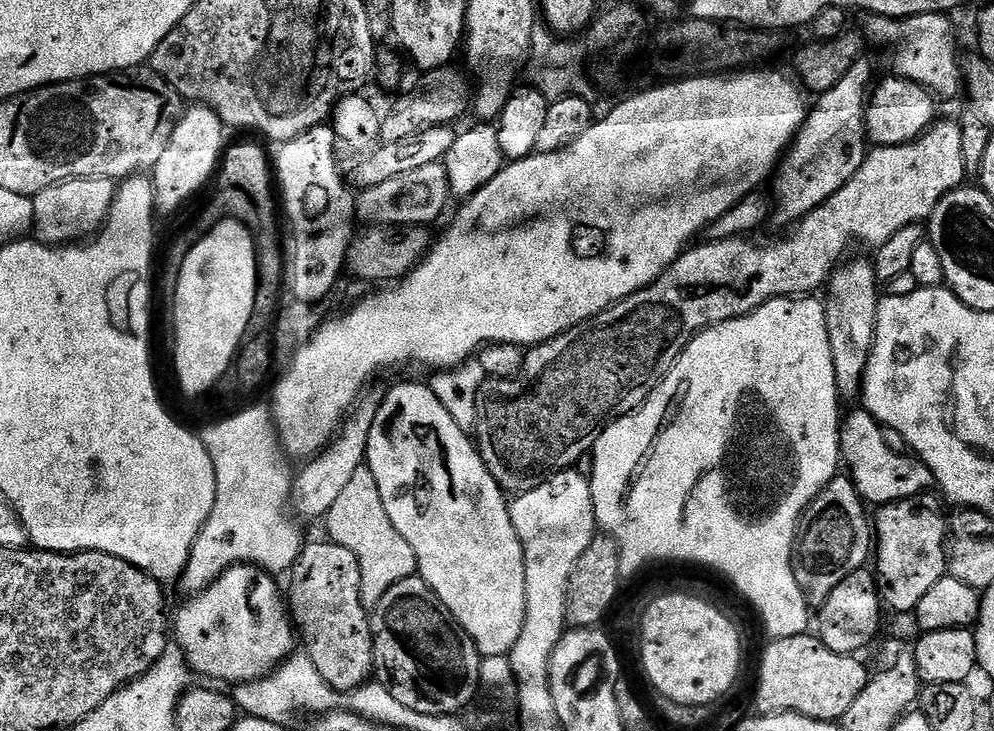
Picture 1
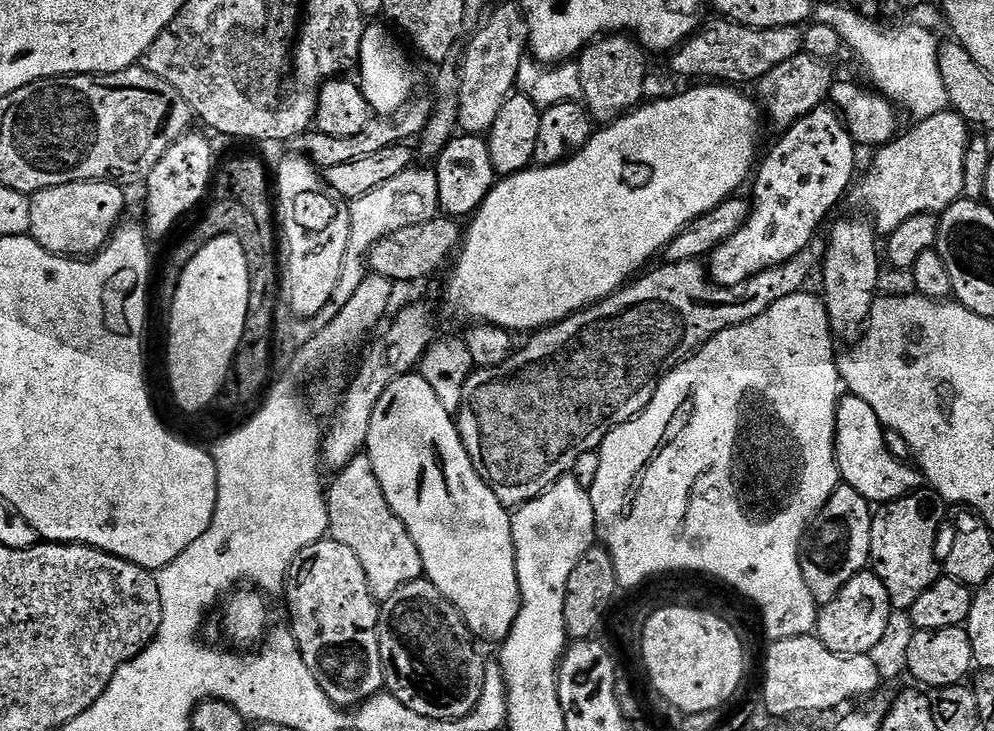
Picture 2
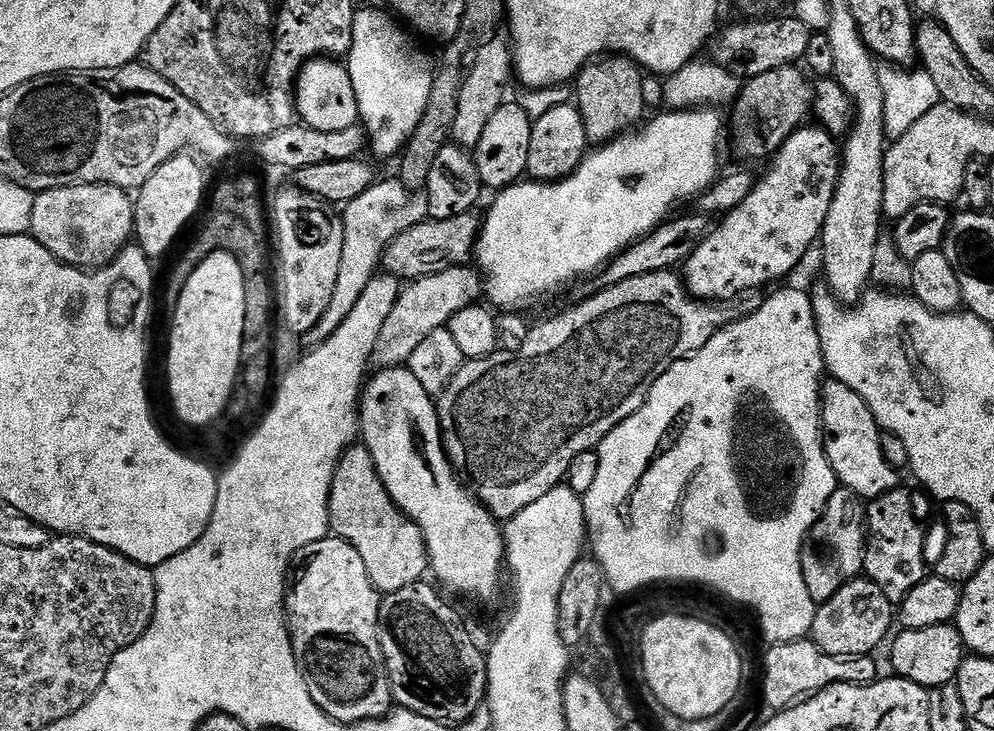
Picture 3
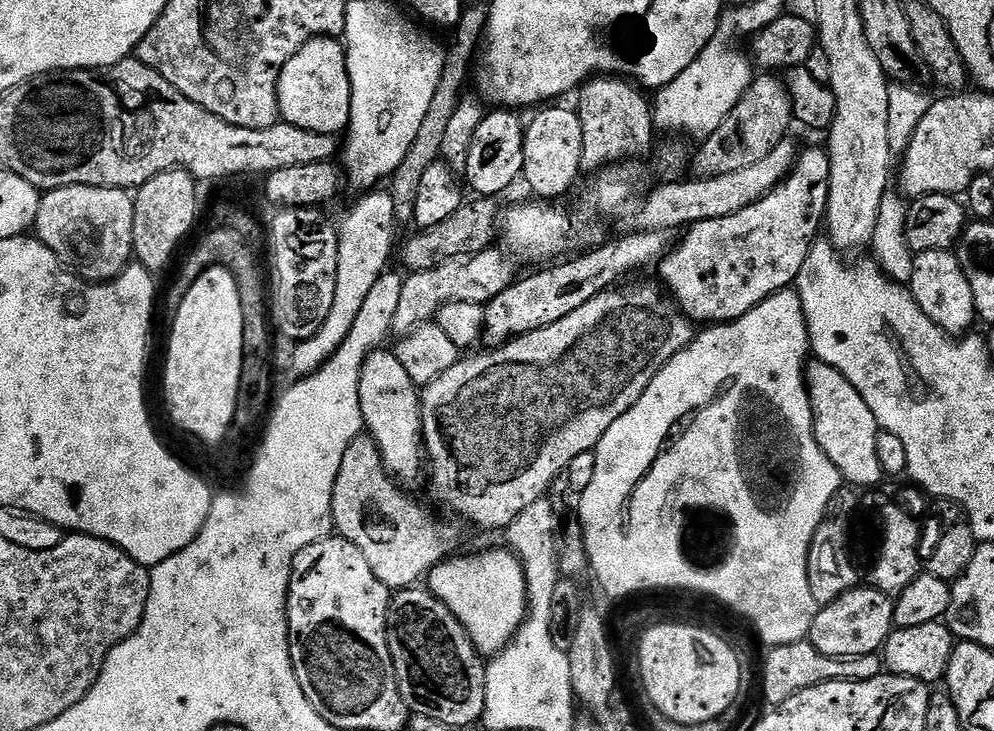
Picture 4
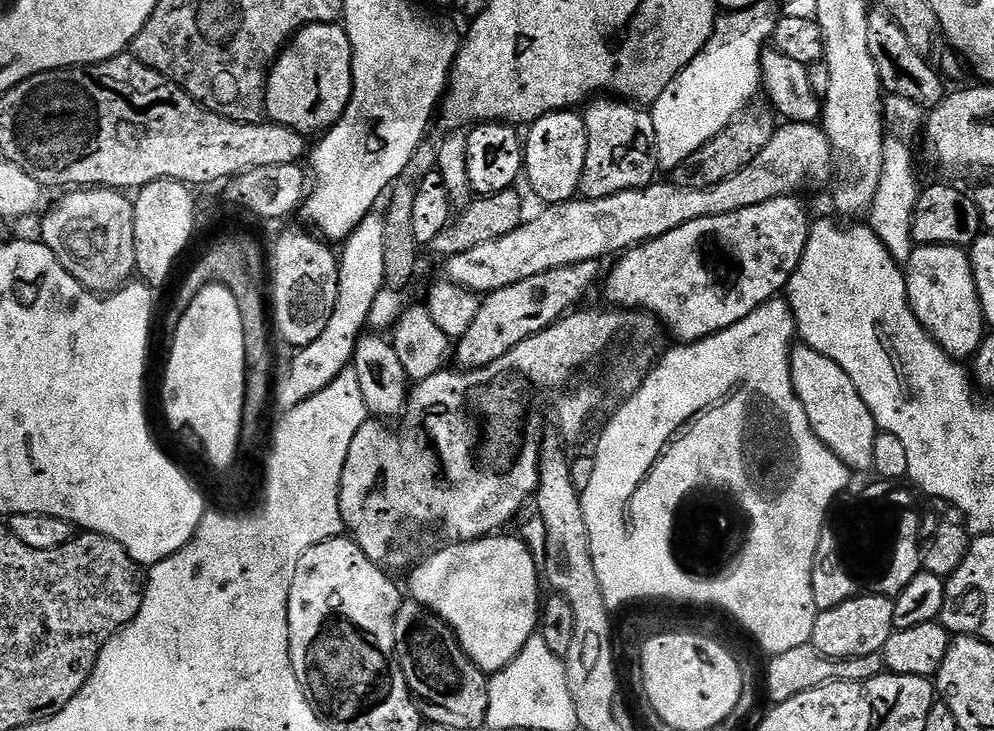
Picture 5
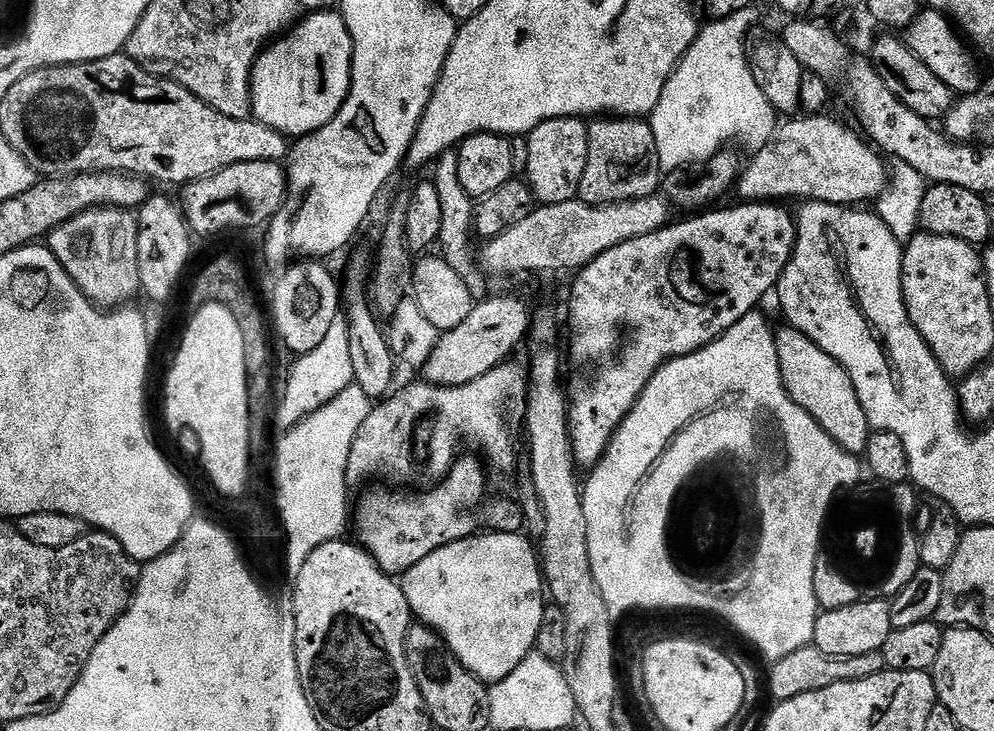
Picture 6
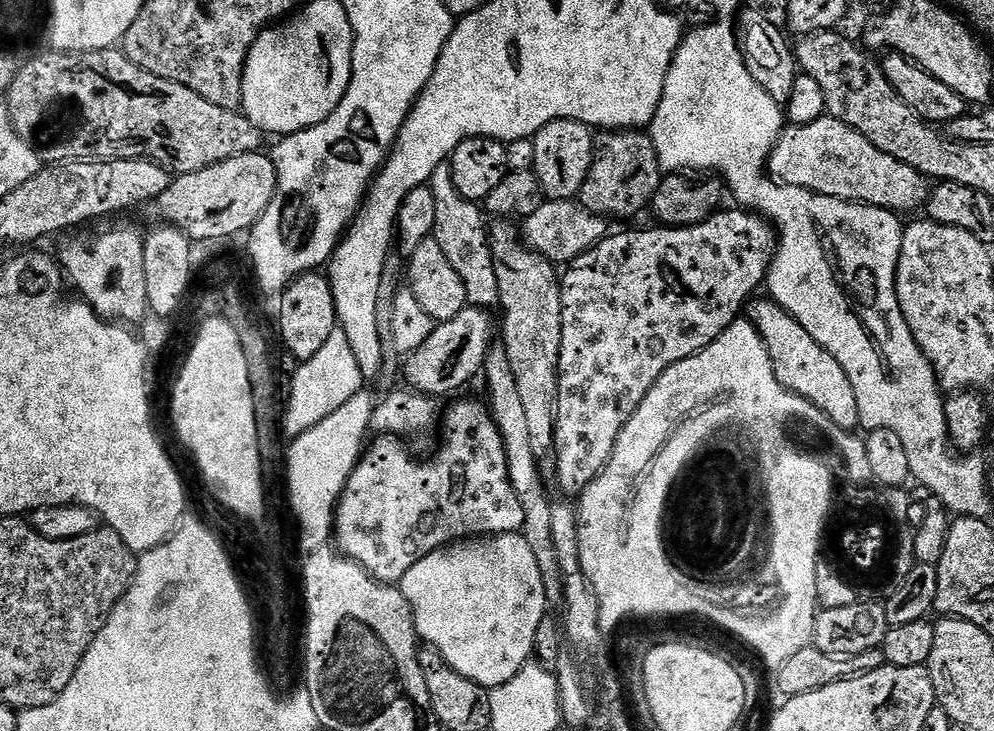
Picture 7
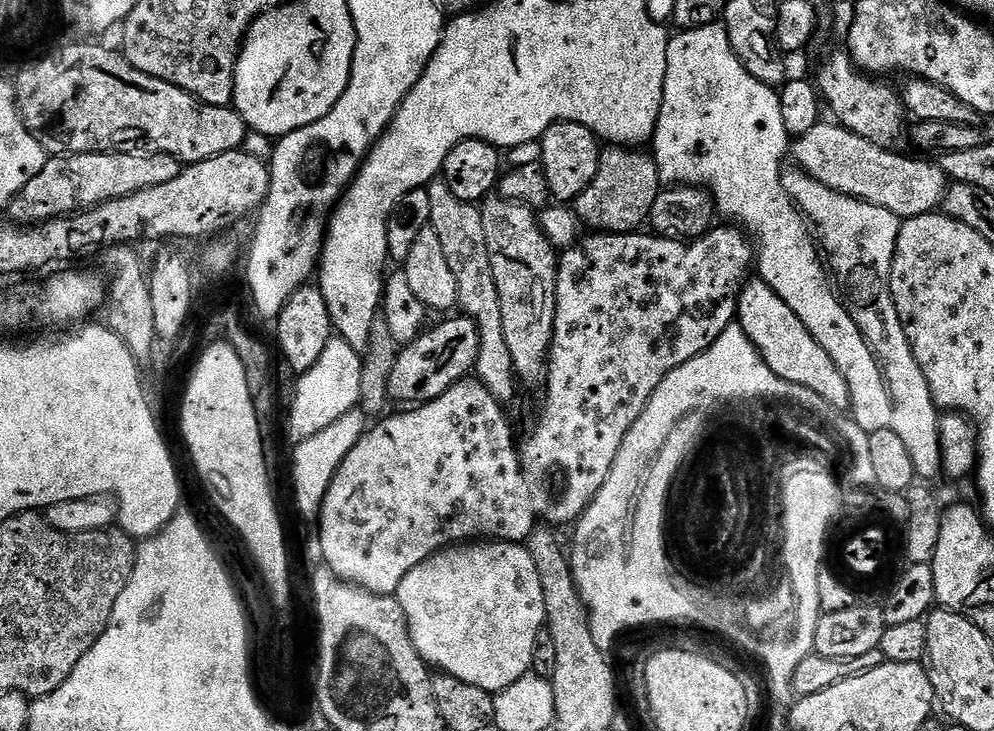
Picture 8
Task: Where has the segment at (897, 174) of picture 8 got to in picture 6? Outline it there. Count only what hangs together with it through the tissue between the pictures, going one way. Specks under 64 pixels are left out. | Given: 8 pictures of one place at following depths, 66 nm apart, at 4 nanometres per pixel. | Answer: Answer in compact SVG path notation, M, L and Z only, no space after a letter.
M804 114L799 118L788 118L777 127L776 133L767 140L761 148L755 149L752 161L743 165L742 171L738 177L738 190L740 188L739 199L744 202L788 202L784 200L796 200L795 202L807 202L810 200L817 200L818 202L826 202L827 204L843 204L845 206L864 206L869 202L875 201L877 197L881 196L888 186L889 182L889 165L882 159L881 153L877 151L871 143L862 139L859 135L855 136L848 128L843 128L836 120L831 120L828 114Z

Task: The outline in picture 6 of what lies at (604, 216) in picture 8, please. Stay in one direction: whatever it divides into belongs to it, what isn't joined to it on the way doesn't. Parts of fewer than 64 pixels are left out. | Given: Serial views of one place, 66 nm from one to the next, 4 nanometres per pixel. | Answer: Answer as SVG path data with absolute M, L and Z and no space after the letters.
M596 118L588 124L588 157L586 174L582 174L580 195L583 204L621 204L627 200L637 200L657 195L662 184L659 166L658 146L654 142L654 130L644 118Z

